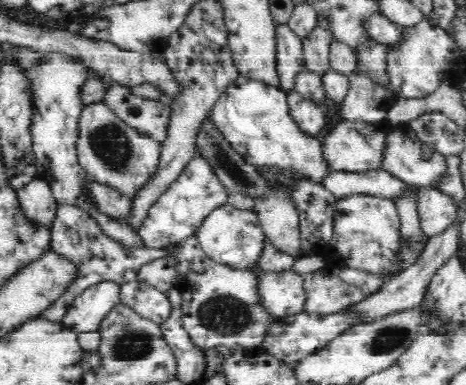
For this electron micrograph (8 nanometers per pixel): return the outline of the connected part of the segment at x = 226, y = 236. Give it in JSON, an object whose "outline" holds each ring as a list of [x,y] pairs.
{"outline":[[[229,203],[217,206],[211,211],[202,221],[195,236],[209,258],[234,268],[248,270],[257,265],[267,244],[262,227],[259,225],[258,215],[254,211],[242,210]]]}

